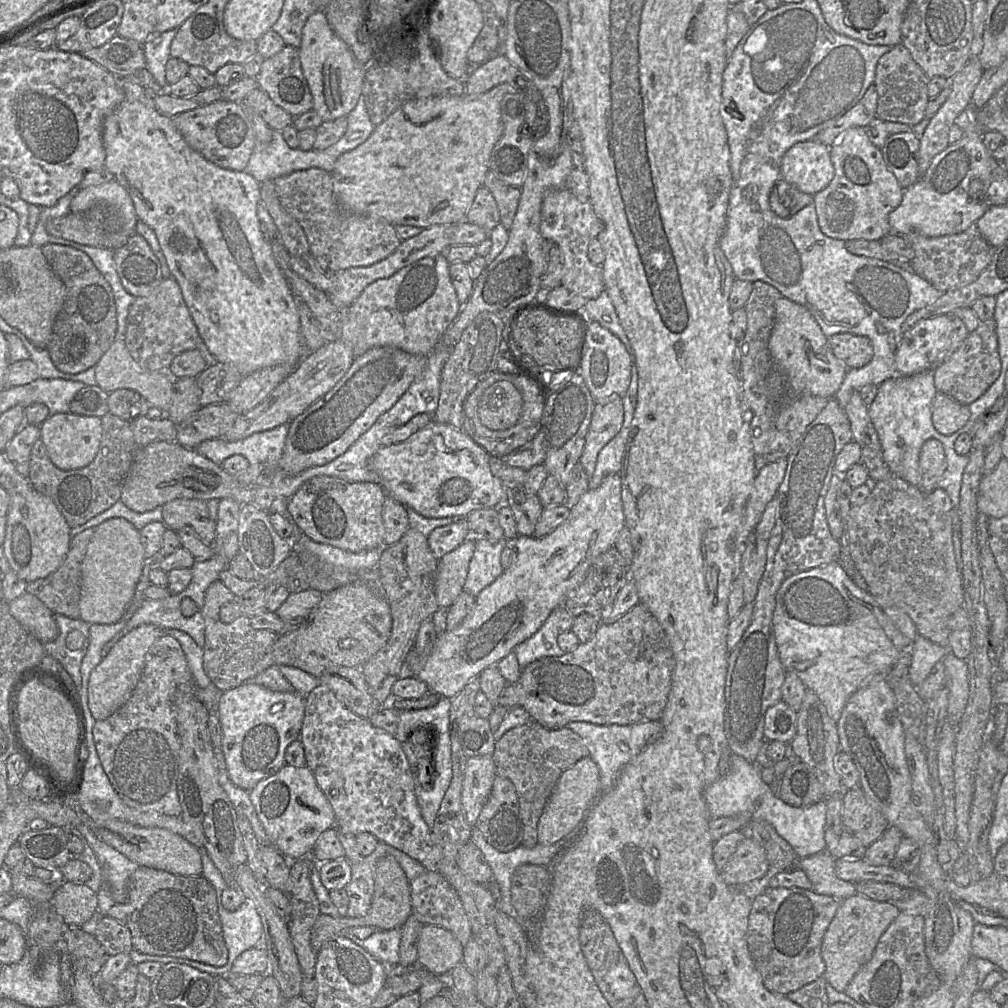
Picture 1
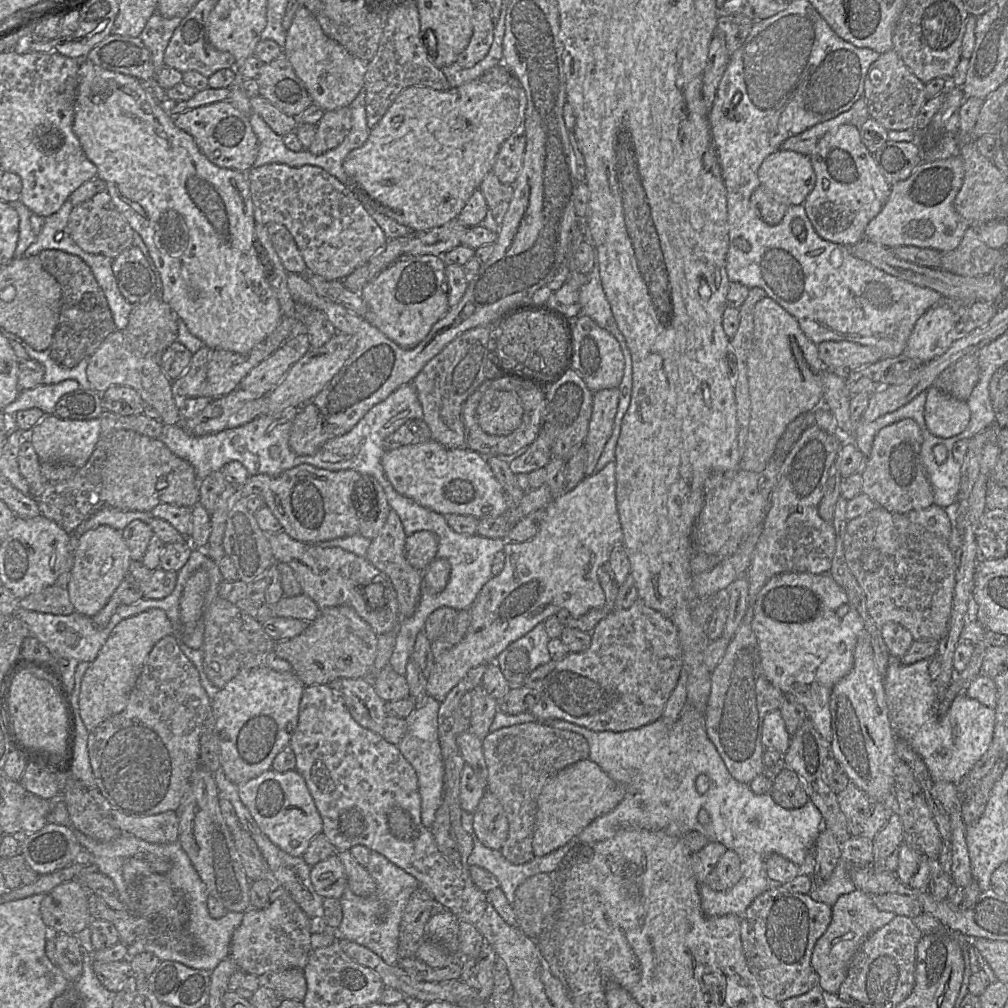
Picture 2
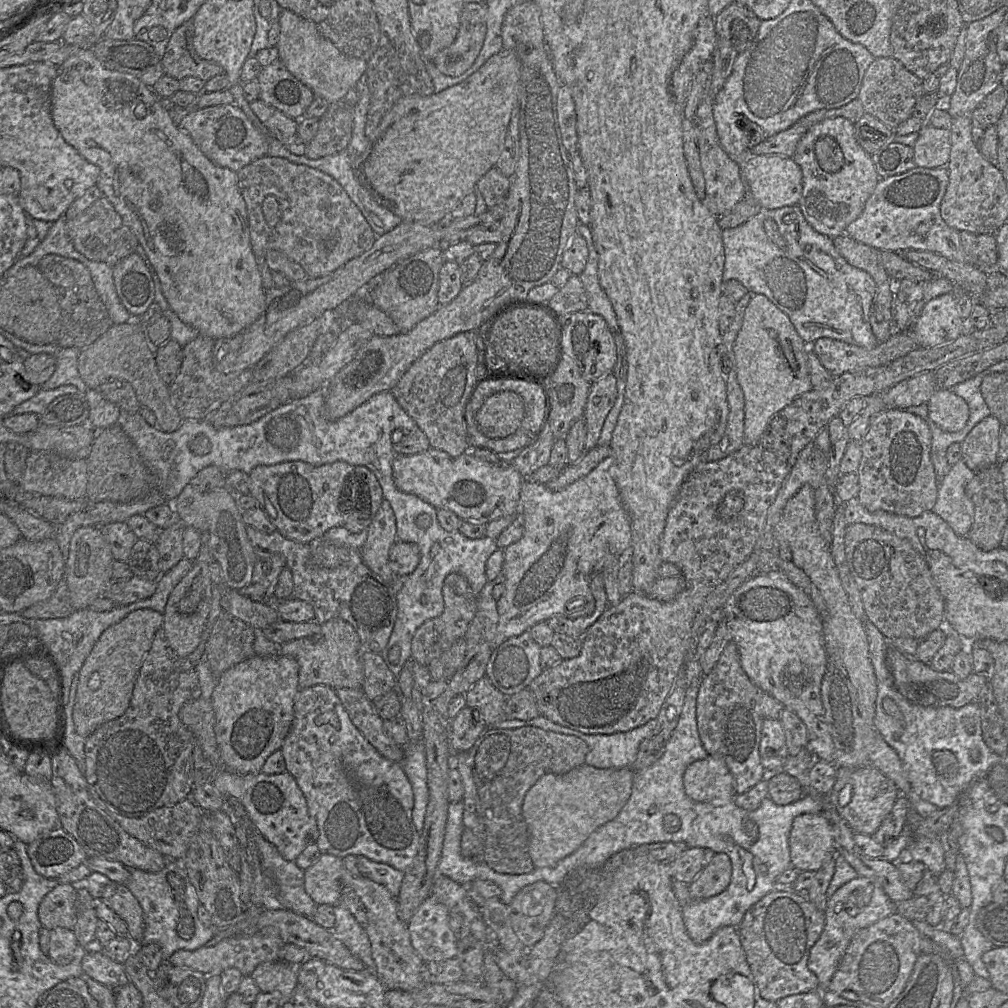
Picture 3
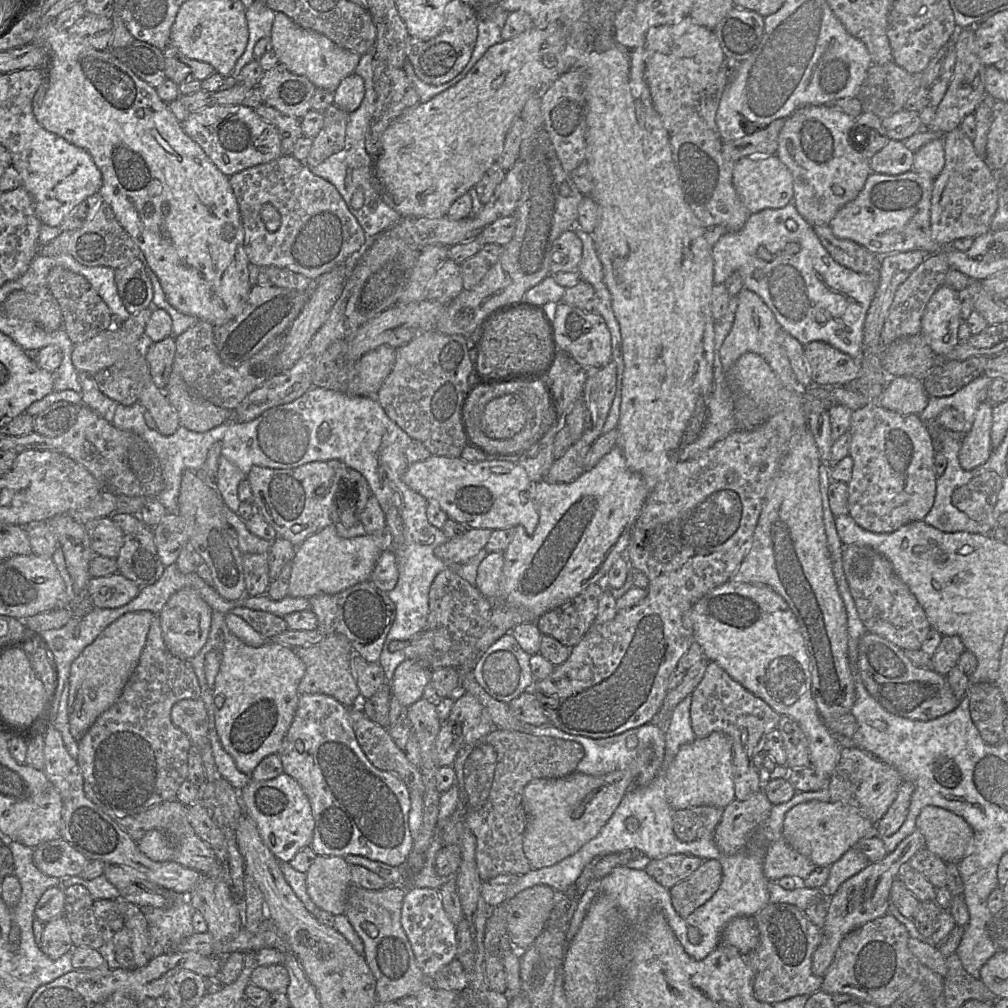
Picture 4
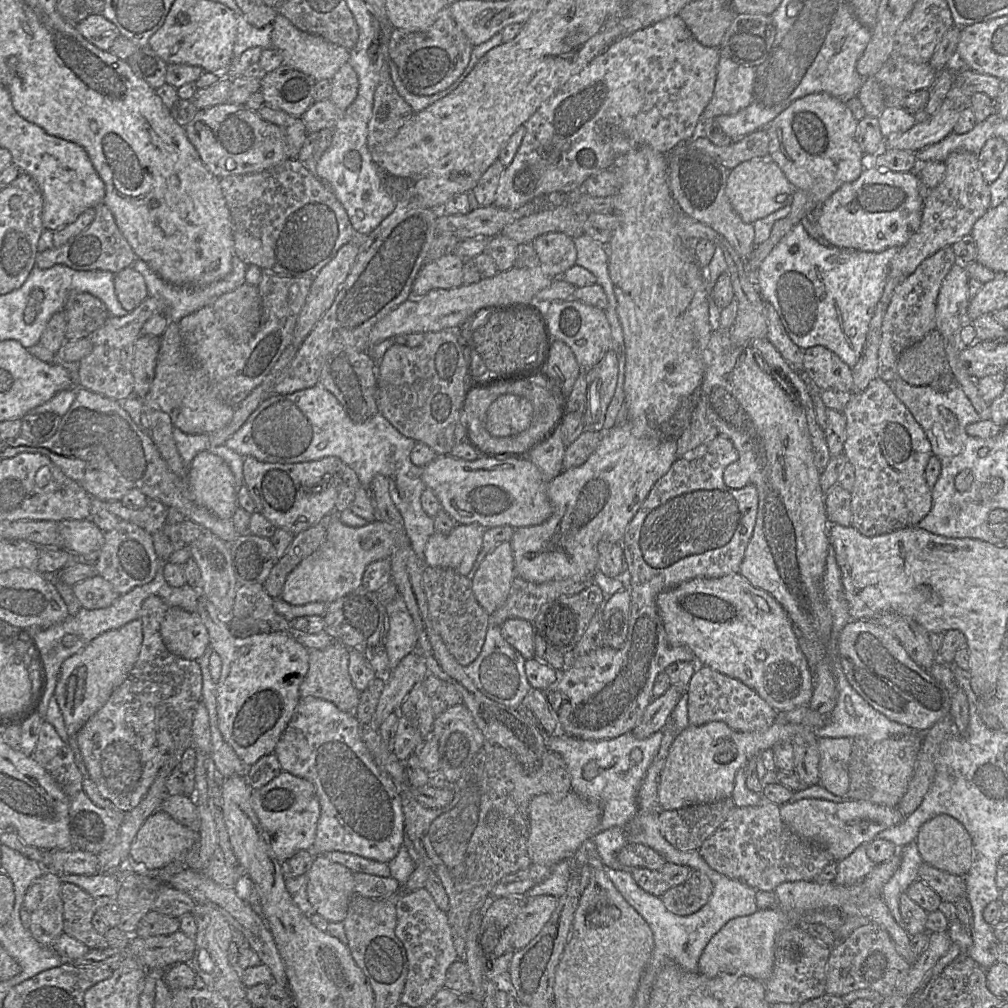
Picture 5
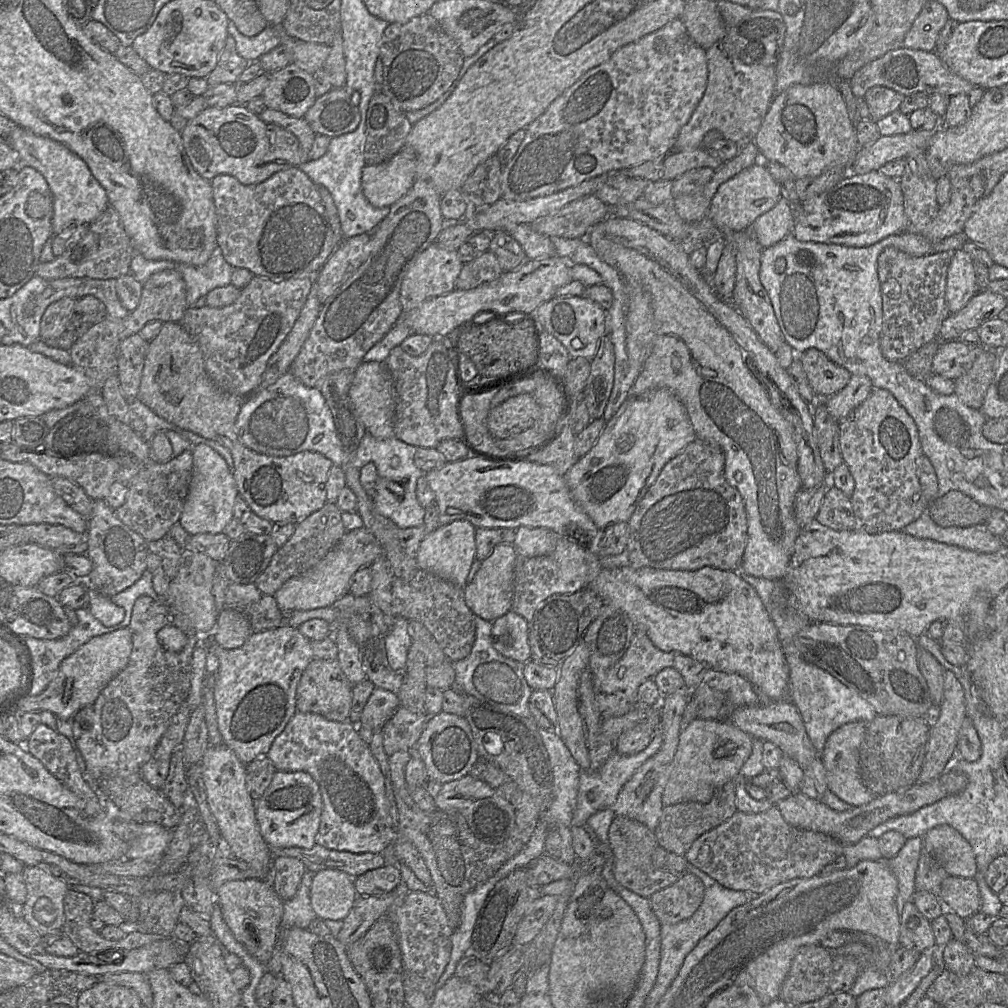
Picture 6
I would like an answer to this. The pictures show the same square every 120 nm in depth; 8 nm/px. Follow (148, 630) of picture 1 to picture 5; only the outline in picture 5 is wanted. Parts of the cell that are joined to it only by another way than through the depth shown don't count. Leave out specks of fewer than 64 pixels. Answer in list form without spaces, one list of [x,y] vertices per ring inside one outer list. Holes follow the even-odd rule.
[[[135,619],[118,629],[100,634],[84,649],[62,663],[53,696],[57,700],[70,737],[77,735],[85,722],[126,679],[139,655],[142,638],[141,621]]]

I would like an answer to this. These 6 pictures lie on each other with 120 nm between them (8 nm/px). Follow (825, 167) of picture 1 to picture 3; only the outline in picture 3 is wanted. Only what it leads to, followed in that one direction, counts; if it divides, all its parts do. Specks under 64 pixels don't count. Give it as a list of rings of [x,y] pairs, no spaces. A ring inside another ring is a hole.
[[[778,155],[750,156],[741,168],[748,195],[762,208],[776,209],[797,205],[802,194],[802,170],[792,157]]]

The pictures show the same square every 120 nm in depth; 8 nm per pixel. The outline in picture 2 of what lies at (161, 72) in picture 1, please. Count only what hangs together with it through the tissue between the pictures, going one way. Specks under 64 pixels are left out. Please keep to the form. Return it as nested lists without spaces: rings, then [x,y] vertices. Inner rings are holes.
[[[157,11],[149,18],[138,36],[151,53],[156,75],[165,66],[164,53],[168,43],[183,18],[164,18]]]

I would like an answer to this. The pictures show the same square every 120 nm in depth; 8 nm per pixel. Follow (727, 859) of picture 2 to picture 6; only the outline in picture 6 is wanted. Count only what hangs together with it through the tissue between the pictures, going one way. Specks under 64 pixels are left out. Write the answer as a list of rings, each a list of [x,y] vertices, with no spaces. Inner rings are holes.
[[[685,873],[671,886],[649,897],[660,925],[674,925],[689,919],[700,907],[705,887],[695,875]]]

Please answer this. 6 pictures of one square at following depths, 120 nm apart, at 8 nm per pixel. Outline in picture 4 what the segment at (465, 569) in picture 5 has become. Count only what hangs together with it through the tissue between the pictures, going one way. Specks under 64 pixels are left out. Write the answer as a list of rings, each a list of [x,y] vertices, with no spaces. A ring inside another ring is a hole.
[[[469,528],[458,537],[452,537],[434,550],[436,557],[444,562],[465,563],[485,548],[493,530]]]

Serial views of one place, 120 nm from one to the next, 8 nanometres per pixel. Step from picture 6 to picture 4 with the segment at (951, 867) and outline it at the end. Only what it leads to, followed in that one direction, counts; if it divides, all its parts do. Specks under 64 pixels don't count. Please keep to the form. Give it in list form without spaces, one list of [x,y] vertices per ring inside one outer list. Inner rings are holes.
[[[926,806],[916,820],[916,830],[925,838],[924,848],[942,859],[945,863],[958,864],[965,855],[973,837],[972,827],[960,816],[936,806]]]

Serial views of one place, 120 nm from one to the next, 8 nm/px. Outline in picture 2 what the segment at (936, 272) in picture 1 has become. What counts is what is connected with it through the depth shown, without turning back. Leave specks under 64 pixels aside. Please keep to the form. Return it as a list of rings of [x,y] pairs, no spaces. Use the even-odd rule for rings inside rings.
[[[970,227],[956,249],[941,252],[940,269],[969,277],[990,274],[1000,254],[1001,249],[987,246],[978,238],[976,228]]]

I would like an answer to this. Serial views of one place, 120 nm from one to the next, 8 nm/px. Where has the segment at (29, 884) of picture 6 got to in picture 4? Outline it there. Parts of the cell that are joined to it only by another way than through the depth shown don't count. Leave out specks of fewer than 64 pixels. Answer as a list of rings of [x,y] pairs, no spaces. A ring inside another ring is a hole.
[[[65,914],[44,924],[40,948],[49,958],[56,960],[73,947],[70,924]]]

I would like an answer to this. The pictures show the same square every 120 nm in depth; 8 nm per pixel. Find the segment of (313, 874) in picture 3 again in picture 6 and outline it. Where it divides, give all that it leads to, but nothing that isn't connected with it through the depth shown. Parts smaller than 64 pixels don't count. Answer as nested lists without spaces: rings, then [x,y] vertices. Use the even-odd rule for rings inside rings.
[[[324,869],[314,873],[310,902],[317,917],[343,921],[356,897],[354,878],[336,869]]]

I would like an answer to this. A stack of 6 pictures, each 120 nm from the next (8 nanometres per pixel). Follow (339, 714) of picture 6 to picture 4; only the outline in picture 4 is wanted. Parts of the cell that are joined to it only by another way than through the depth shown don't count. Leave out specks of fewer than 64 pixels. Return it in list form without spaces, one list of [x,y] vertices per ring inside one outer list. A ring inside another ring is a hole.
[[[341,634],[324,635],[317,644],[293,648],[306,666],[298,691],[299,694],[322,693],[334,697],[351,708],[361,701],[361,694],[351,666],[354,650],[349,640]]]

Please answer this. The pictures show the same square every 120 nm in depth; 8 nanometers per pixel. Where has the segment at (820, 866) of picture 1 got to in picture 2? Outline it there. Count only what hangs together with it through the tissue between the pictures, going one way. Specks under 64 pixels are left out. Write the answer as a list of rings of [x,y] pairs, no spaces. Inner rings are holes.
[[[840,859],[828,880],[823,883],[816,883],[813,878],[813,888],[808,893],[811,898],[815,901],[833,906],[840,896],[857,889],[850,879],[849,865],[851,864]]]

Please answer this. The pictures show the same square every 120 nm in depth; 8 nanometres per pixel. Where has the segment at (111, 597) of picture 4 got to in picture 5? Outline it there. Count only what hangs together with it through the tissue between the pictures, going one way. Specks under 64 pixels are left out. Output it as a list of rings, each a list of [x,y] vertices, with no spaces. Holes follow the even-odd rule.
[[[96,575],[72,586],[80,605],[89,610],[107,608],[120,596],[112,584]]]

